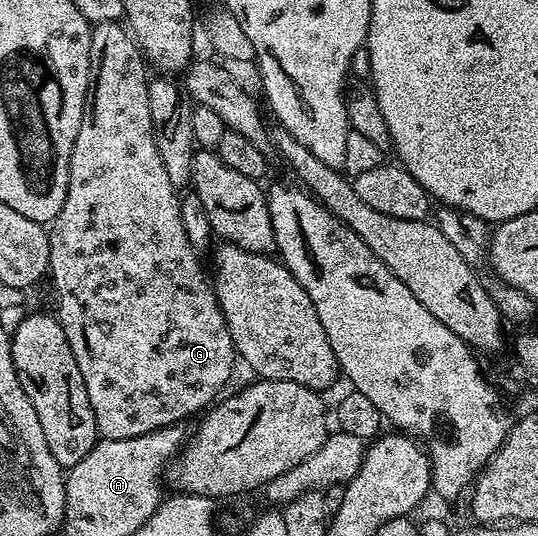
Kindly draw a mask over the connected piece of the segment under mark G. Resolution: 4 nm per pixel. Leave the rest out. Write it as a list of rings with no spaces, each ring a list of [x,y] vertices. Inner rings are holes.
[[[120,21],[98,22],[92,27],[92,32],[89,96],[85,104],[85,115],[79,124],[79,136],[71,152],[67,196],[63,200],[63,208],[59,208],[59,212],[48,227],[48,277],[53,278],[53,290],[57,293],[55,317],[67,336],[67,344],[71,344],[75,364],[79,364],[79,372],[83,372],[83,384],[87,384],[87,400],[91,400],[91,412],[95,412],[98,435],[111,440],[127,440],[131,436],[155,432],[164,426],[184,423],[186,421],[184,418],[197,413],[200,415],[206,408],[212,407],[215,399],[222,393],[220,390],[228,384],[229,377],[233,374],[235,351],[231,332],[217,303],[217,294],[213,290],[212,281],[201,271],[201,262],[197,259],[200,258],[198,251],[194,250],[191,240],[187,240],[187,232],[183,229],[178,191],[171,184],[171,180],[167,180],[163,160],[159,160],[159,148],[155,148],[151,108],[147,104],[150,75],[145,74],[145,70],[147,71],[145,55],[142,54],[141,47],[134,42],[132,33]]]

